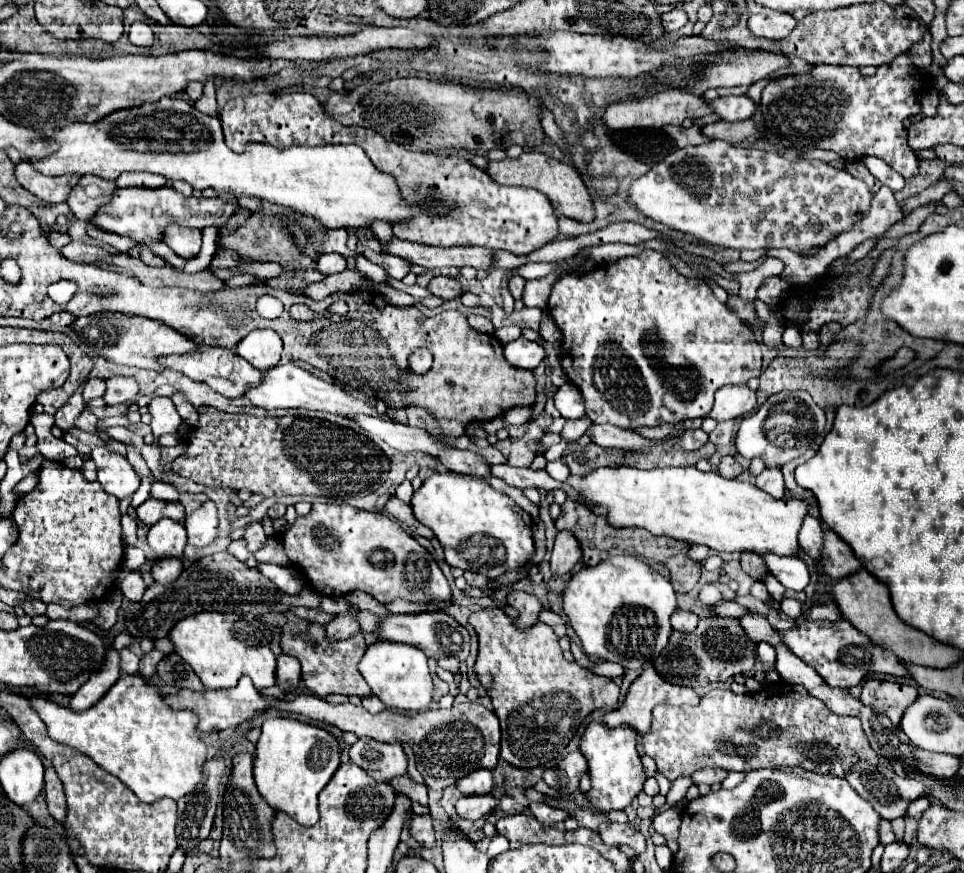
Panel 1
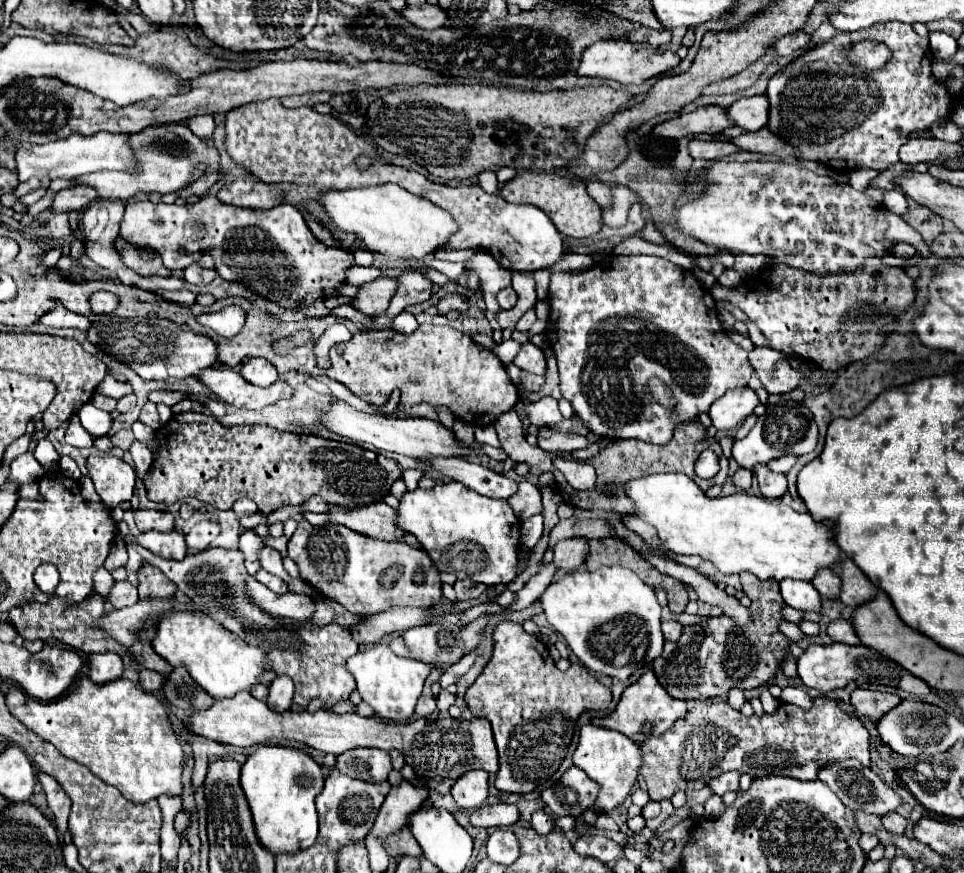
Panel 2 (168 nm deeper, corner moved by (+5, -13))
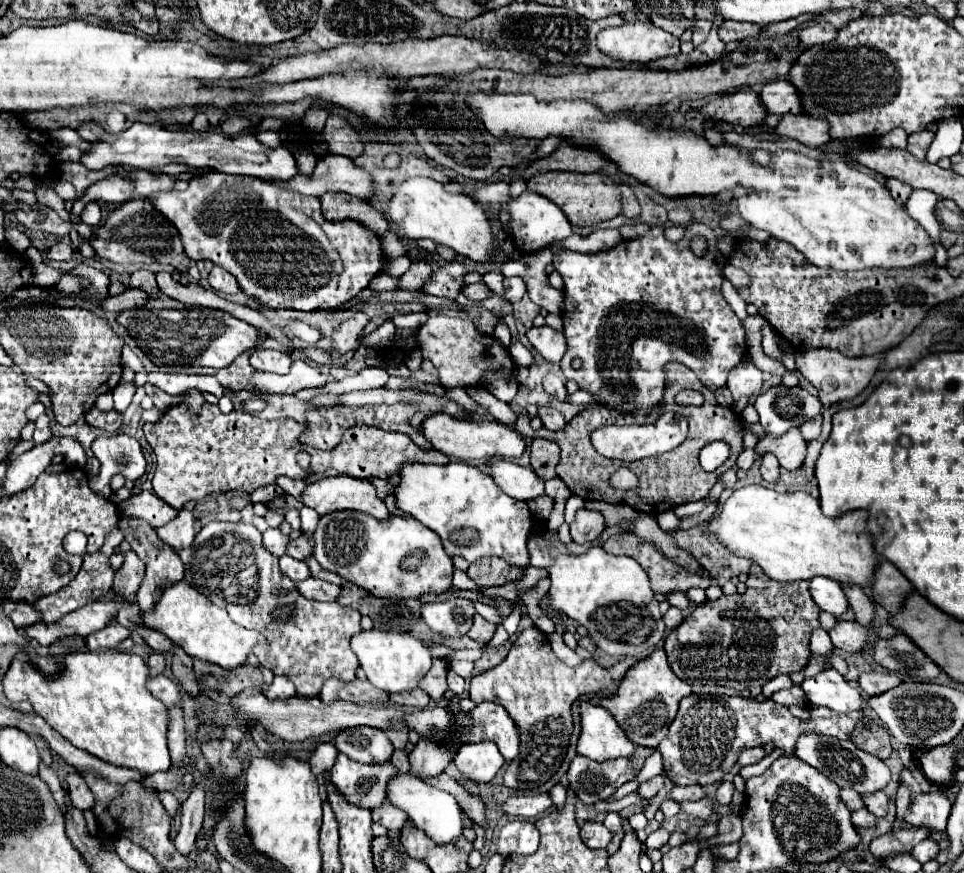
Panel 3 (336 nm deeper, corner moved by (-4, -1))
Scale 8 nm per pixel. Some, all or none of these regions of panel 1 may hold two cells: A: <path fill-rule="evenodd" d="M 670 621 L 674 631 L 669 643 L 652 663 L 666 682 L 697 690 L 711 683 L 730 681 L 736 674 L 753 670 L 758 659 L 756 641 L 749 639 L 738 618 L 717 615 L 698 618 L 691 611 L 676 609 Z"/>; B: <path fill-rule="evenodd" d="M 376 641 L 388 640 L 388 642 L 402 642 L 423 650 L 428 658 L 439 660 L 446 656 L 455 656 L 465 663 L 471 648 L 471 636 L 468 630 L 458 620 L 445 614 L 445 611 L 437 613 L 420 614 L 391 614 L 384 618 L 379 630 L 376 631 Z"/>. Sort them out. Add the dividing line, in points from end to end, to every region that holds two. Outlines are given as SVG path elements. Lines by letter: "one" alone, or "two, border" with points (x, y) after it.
A: two, border (700, 618), (691, 631), (674, 631)
B: one

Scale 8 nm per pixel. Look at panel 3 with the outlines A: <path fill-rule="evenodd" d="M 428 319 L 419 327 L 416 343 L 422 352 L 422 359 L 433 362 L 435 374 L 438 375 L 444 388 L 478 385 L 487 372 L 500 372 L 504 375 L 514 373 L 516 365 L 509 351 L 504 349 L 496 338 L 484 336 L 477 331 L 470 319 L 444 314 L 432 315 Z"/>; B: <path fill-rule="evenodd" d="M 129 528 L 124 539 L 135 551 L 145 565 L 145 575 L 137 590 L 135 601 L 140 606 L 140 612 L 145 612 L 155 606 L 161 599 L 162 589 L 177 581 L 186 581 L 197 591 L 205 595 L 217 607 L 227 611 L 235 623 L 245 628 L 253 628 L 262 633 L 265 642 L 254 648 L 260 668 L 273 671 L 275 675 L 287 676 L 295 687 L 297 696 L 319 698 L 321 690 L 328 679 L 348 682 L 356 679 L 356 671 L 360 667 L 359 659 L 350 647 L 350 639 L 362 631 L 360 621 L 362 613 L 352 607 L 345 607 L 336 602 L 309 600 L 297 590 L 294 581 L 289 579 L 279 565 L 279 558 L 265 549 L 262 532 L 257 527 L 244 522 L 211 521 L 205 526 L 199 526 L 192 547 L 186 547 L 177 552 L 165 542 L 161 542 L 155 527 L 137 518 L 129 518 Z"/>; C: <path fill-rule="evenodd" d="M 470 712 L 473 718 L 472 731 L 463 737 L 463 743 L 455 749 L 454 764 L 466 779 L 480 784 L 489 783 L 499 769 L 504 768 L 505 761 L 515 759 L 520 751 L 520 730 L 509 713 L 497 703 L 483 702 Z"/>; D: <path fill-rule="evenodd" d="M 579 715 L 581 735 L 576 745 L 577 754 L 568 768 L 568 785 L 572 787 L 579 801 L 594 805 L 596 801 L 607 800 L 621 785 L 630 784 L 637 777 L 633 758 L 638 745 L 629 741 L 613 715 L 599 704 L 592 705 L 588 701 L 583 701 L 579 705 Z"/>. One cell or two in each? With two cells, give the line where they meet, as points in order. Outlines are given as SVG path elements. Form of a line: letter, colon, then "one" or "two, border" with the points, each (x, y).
A: one
B: two, border (178, 552), (178, 557), (183, 564), (184, 579)
C: two, border (463, 743), (491, 740), (506, 760)
D: two, border (577, 754), (598, 761), (620, 756), (632, 758)

